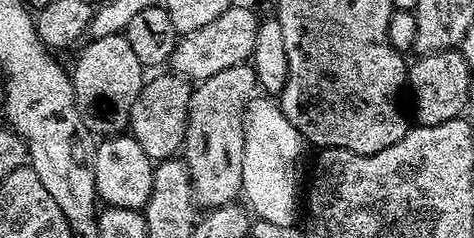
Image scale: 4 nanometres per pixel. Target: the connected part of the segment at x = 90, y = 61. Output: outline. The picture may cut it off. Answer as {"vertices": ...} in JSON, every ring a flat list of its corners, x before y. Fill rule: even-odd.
{"vertices":[[125,34,90,39,87,44,72,66,74,91,86,116,86,126,98,137,125,132,130,126,132,105,136,105,136,97,142,92,143,65,136,61,136,52,128,45]]}

